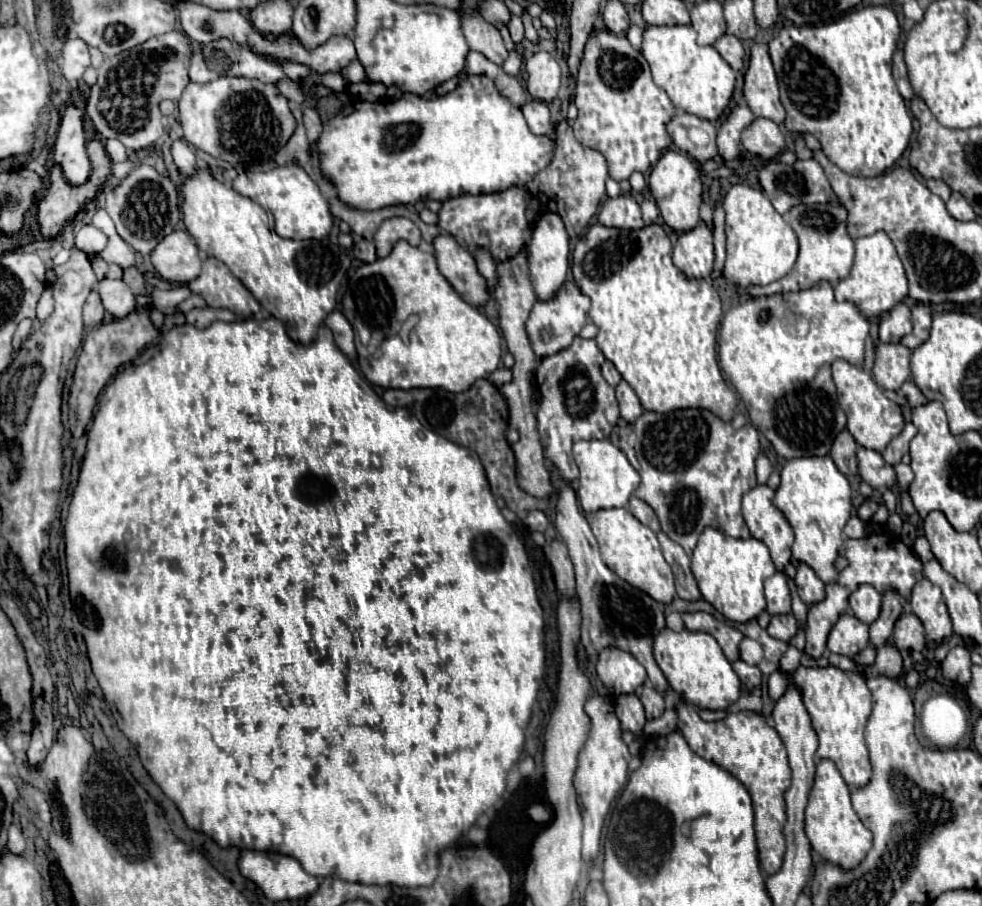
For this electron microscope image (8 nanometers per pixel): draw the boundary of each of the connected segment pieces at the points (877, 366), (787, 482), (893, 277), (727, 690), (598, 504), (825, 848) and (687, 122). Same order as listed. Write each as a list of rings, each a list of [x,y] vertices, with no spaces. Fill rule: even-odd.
[[[902,343],[878,345],[876,361],[872,369],[876,383],[884,389],[898,391],[902,383],[912,375],[910,359],[912,359],[912,351]]]
[[[802,457],[790,459],[782,473],[782,483],[776,489],[774,505],[786,515],[794,529],[794,545],[792,557],[810,565],[814,573],[826,583],[836,583],[838,569],[838,549],[842,545],[842,531],[852,515],[850,503],[850,483],[848,479],[836,469],[834,461],[826,457]]]
[[[884,231],[860,237],[854,243],[856,257],[852,271],[834,287],[834,295],[838,301],[852,301],[866,317],[884,315],[908,295],[908,279],[902,261],[898,259],[898,251],[894,251],[894,243],[890,243],[890,237]]]
[[[662,629],[654,639],[654,659],[670,687],[678,691],[686,703],[692,703],[700,709],[726,711],[742,695],[742,683],[738,675],[734,673],[730,661],[724,657],[716,639],[708,633],[694,633],[688,629],[676,633],[672,629]]]
[[[592,439],[592,441],[578,441],[572,447],[574,461],[580,469],[578,479],[578,499],[584,513],[596,513],[598,509],[610,507],[626,507],[632,493],[640,485],[638,471],[628,463],[626,455],[610,443],[610,439]]]
[[[822,759],[816,765],[816,779],[806,807],[806,835],[812,843],[812,849],[824,861],[842,867],[842,871],[858,867],[858,863],[862,863],[862,859],[872,847],[870,829],[858,819],[856,811],[852,809],[850,787],[846,785],[838,767],[830,759]]]
[[[678,111],[678,115],[666,123],[666,131],[670,131],[670,139],[676,149],[688,153],[698,161],[706,161],[716,155],[718,129],[710,121]]]

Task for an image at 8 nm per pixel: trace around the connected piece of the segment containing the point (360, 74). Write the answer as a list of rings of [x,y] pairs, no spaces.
[[[354,59],[348,67],[344,67],[342,71],[340,71],[340,75],[346,79],[346,81],[350,81],[350,83],[360,83],[360,81],[364,81],[364,69],[362,69],[362,65]]]

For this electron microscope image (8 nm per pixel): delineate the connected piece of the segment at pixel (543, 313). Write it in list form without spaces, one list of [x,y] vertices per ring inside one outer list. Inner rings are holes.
[[[566,281],[562,285],[556,299],[546,301],[546,303],[536,301],[536,305],[534,305],[532,313],[530,313],[530,319],[526,323],[526,331],[528,331],[528,337],[530,337],[530,343],[532,343],[534,351],[536,351],[536,355],[546,357],[546,355],[554,355],[554,353],[570,347],[574,337],[586,325],[588,309],[590,309],[590,299],[586,295],[582,295],[580,289],[570,281]]]

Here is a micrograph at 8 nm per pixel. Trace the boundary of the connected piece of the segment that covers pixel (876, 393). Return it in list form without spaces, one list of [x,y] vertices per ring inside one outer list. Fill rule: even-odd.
[[[838,359],[832,363],[832,377],[838,389],[838,403],[842,411],[848,417],[848,431],[854,435],[856,443],[860,443],[866,449],[884,451],[890,439],[894,439],[904,429],[904,415],[898,403],[890,401],[882,389],[874,383],[872,375],[844,359]]]

